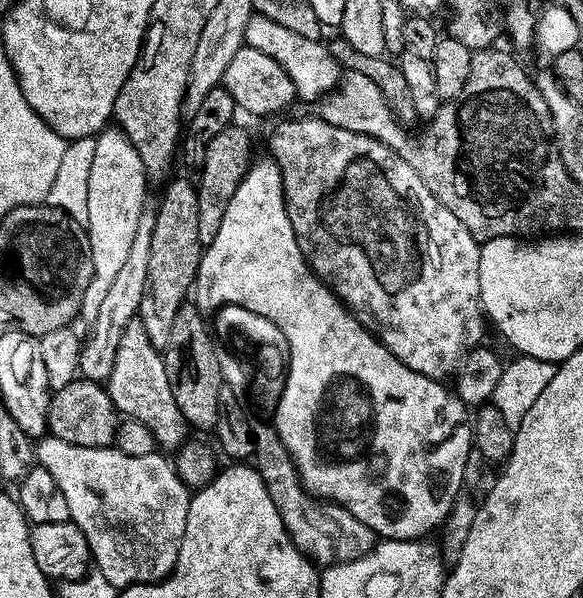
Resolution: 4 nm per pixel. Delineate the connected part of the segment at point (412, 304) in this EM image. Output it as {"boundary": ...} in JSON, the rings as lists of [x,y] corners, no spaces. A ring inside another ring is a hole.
{"boundary":[[[316,116],[310,118],[297,118],[294,122],[281,122],[273,130],[273,139],[269,146],[271,157],[281,170],[283,180],[283,192],[285,193],[285,207],[287,216],[291,220],[291,228],[297,237],[297,247],[301,249],[301,255],[309,263],[309,269],[349,307],[352,313],[357,315],[358,320],[365,325],[368,330],[376,334],[377,339],[392,352],[407,368],[419,372],[428,378],[438,380],[449,380],[461,369],[462,362],[465,361],[470,350],[477,349],[482,345],[487,327],[487,315],[481,306],[481,293],[479,292],[479,256],[481,246],[478,239],[474,238],[459,220],[447,209],[437,195],[432,194],[419,180],[415,168],[407,164],[394,150],[387,144],[375,140],[371,136],[356,134],[343,128],[335,128],[335,124],[327,124],[324,120]]]}

